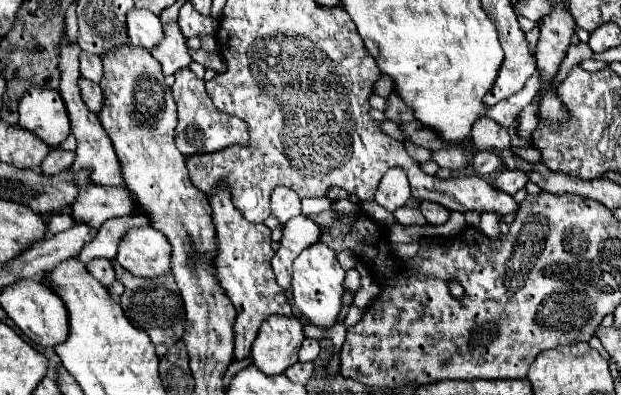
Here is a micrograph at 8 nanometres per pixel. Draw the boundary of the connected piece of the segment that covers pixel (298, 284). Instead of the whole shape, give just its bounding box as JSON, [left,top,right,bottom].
[292,242,344,328]

